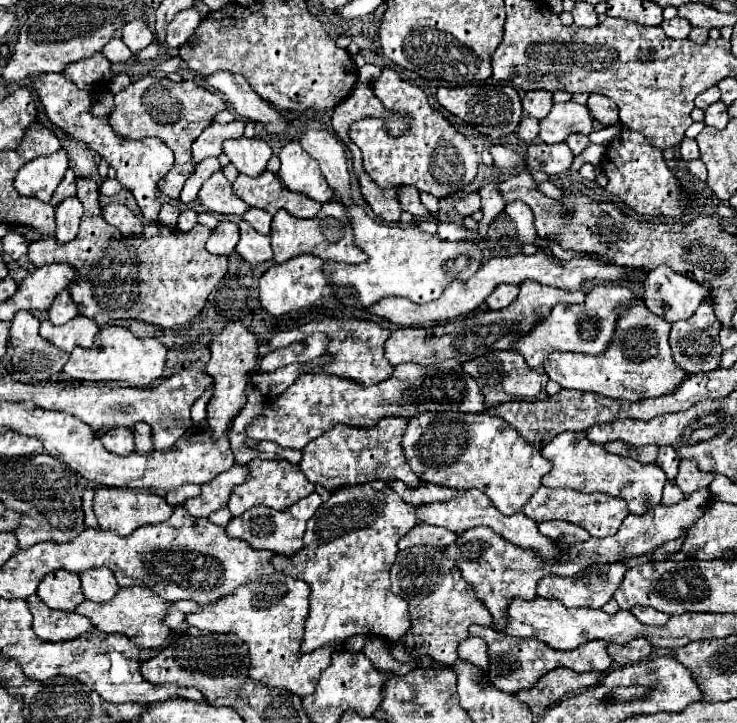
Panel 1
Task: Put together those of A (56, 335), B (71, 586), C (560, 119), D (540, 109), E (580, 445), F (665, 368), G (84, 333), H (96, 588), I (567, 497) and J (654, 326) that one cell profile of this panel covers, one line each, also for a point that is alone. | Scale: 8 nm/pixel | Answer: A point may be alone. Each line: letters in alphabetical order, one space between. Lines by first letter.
A G
B
C
D
E
F J
H
I

